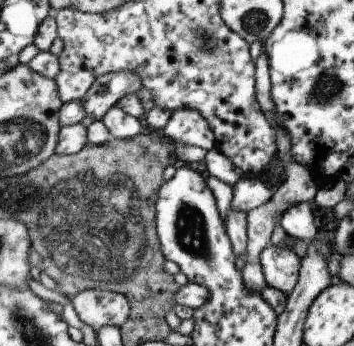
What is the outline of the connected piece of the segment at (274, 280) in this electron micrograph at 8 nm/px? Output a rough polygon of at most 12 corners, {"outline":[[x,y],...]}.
{"outline":[[269,244],[258,261],[266,285],[293,290],[300,259]]}

